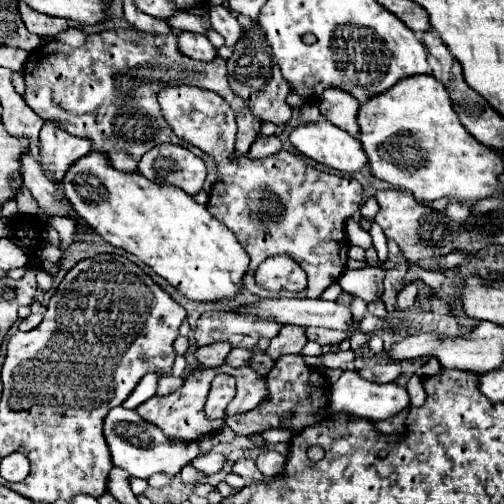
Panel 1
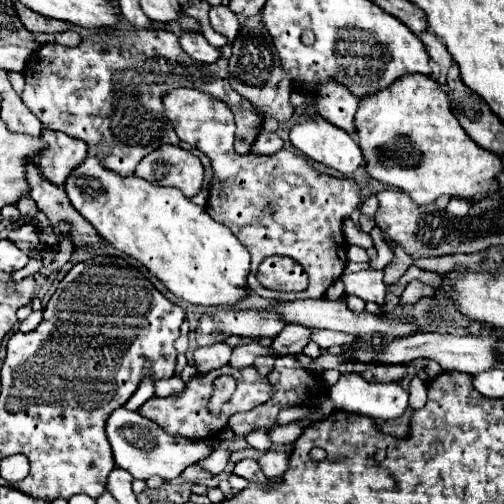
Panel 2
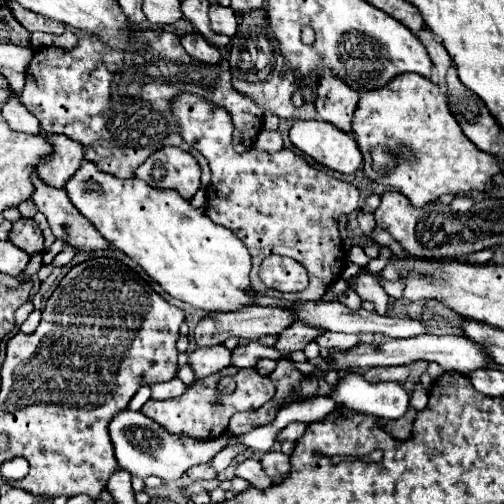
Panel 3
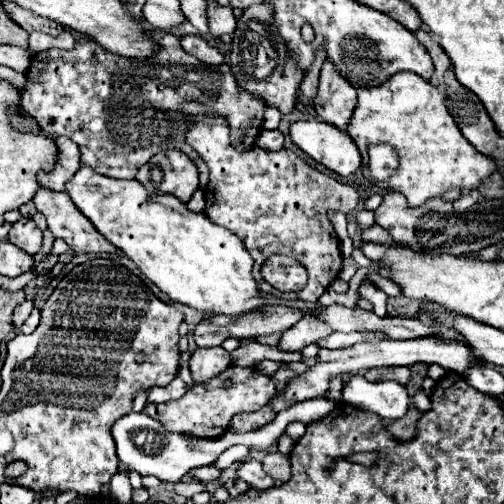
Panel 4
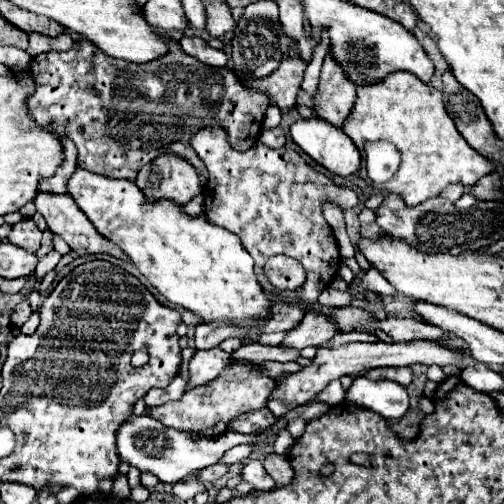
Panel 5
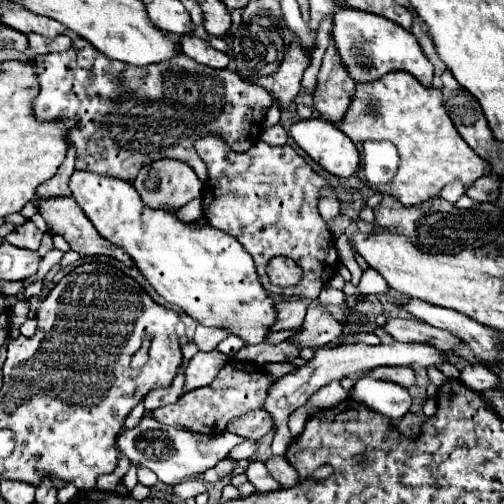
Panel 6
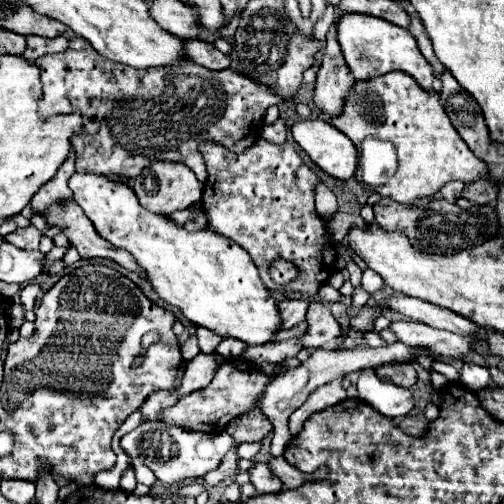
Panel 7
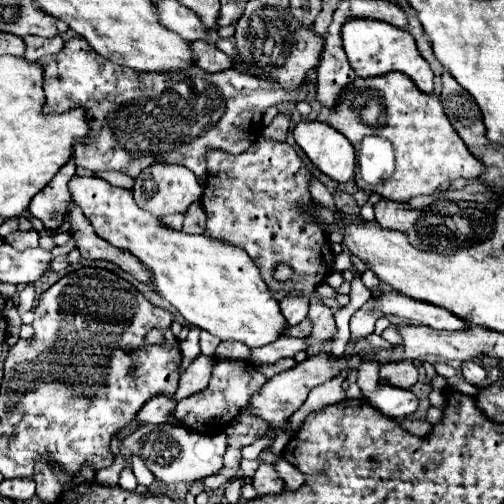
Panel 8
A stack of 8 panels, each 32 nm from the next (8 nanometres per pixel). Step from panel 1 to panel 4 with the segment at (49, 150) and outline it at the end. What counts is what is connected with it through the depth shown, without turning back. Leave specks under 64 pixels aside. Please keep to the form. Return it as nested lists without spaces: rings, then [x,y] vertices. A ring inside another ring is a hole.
[[[58,136],[54,140],[56,140],[56,146],[58,146],[56,168],[52,168],[52,172],[40,172],[40,180],[38,182],[44,188],[64,190],[64,184],[82,166],[80,164],[80,148],[76,148],[76,144],[72,144],[72,140],[68,140],[66,136]]]

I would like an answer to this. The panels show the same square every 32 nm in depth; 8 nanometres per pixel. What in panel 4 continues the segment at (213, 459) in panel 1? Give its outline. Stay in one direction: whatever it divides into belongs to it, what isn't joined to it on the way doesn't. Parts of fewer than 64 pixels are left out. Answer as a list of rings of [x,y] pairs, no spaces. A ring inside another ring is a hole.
[[[232,446],[232,448],[224,450],[224,452],[216,458],[214,466],[216,466],[216,468],[220,468],[220,470],[224,470],[224,468],[228,468],[232,462],[238,462],[238,460],[246,458],[246,454],[248,454],[248,452],[250,452],[250,450],[248,450],[246,446]]]

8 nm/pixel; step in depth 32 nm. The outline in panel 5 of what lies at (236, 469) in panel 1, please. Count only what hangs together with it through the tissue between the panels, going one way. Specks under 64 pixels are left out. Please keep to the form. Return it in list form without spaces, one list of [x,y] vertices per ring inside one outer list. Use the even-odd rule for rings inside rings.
[[[248,460],[240,472],[240,476],[254,486],[254,490],[272,490],[276,488],[276,482],[266,474],[260,460]]]

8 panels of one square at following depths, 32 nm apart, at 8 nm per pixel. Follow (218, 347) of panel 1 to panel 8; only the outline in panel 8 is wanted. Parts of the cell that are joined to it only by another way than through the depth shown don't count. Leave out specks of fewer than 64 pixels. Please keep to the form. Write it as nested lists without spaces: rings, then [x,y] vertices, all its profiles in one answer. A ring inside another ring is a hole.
[[[200,354],[198,358],[192,360],[192,364],[182,372],[180,376],[180,386],[174,394],[176,400],[182,400],[190,394],[196,394],[200,390],[204,390],[210,382],[210,372],[212,372],[212,364],[216,364],[216,358],[214,356],[204,356]]]

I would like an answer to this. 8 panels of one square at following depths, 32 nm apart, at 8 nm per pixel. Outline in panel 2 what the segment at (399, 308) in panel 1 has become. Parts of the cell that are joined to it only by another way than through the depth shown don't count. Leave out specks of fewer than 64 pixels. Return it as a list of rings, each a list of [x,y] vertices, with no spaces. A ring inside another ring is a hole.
[[[414,280],[414,282],[410,282],[410,284],[405,287],[400,296],[400,303],[404,305],[416,304],[416,302],[418,302],[420,298],[424,298],[424,296],[436,296],[436,288]]]

